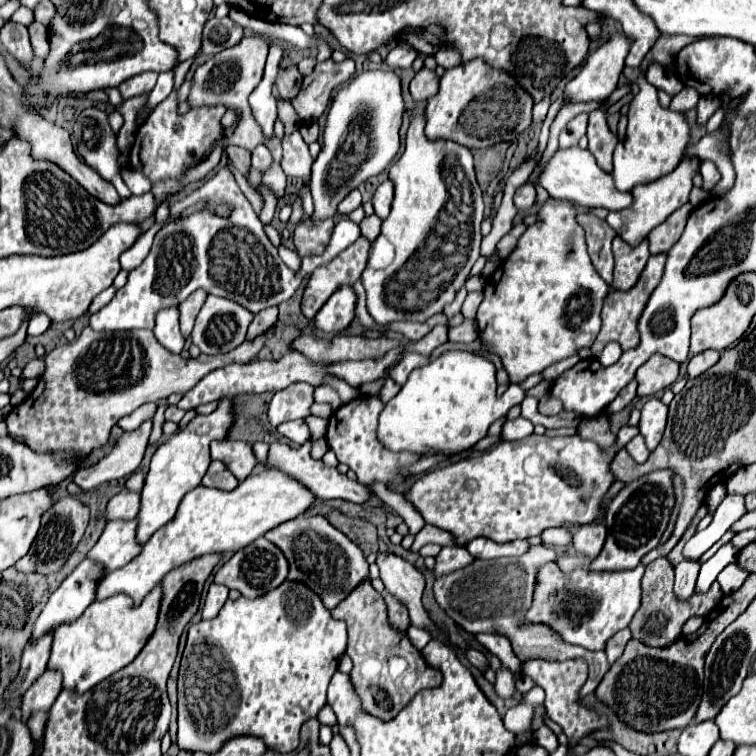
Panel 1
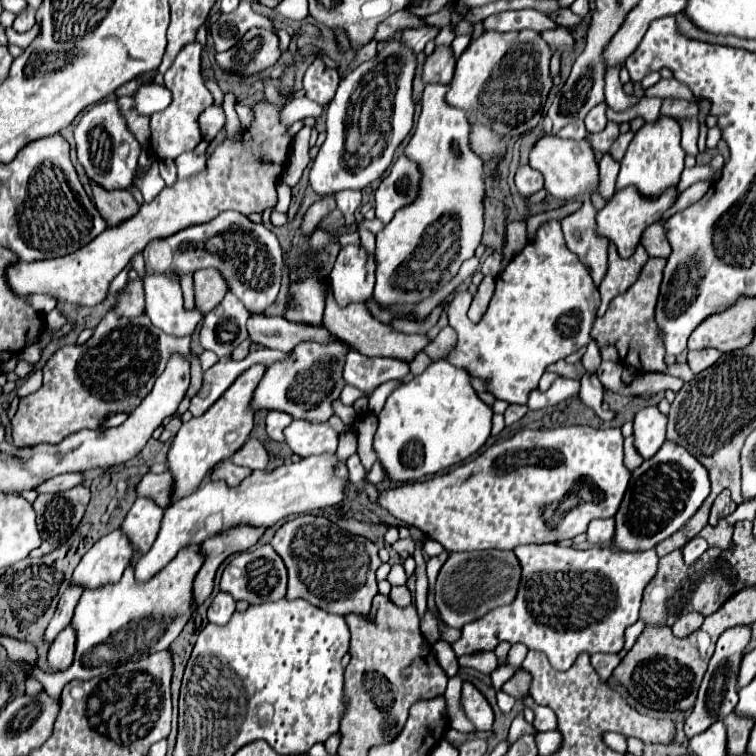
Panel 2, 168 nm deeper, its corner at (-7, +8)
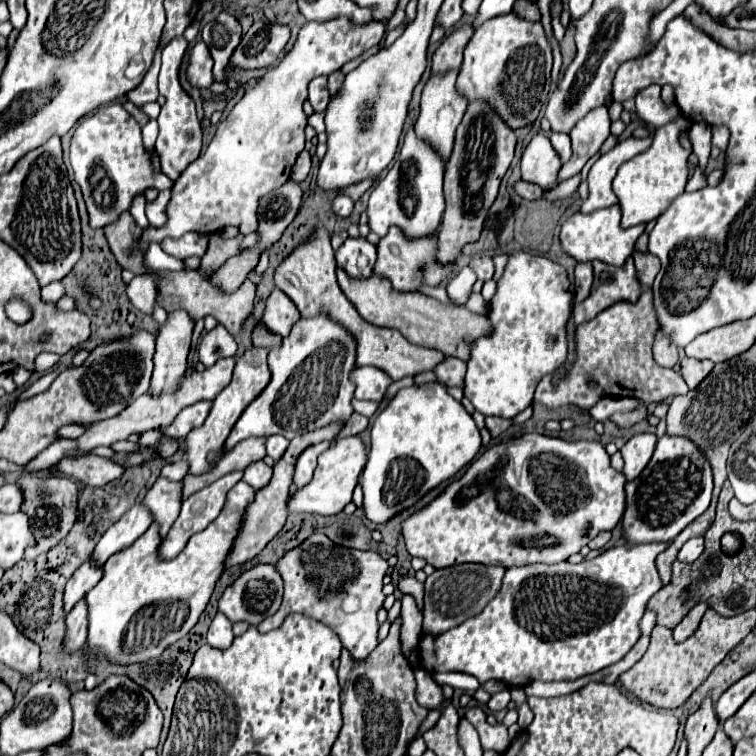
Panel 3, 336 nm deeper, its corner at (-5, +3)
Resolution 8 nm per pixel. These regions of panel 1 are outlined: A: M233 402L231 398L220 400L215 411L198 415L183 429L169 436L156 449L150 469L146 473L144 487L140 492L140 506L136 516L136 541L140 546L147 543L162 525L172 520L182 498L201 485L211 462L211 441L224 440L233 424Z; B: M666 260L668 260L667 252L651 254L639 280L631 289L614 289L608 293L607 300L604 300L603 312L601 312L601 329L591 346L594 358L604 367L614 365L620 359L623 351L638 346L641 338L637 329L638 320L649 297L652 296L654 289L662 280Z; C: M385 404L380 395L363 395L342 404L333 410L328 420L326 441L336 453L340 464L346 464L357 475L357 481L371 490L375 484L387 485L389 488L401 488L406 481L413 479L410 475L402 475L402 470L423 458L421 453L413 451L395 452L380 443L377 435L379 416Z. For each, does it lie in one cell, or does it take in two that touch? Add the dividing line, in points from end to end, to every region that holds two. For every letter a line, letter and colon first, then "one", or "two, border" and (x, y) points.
A: one
B: two, border (623, 350), (615, 341), (611, 340), (598, 354), (594, 355)
C: one

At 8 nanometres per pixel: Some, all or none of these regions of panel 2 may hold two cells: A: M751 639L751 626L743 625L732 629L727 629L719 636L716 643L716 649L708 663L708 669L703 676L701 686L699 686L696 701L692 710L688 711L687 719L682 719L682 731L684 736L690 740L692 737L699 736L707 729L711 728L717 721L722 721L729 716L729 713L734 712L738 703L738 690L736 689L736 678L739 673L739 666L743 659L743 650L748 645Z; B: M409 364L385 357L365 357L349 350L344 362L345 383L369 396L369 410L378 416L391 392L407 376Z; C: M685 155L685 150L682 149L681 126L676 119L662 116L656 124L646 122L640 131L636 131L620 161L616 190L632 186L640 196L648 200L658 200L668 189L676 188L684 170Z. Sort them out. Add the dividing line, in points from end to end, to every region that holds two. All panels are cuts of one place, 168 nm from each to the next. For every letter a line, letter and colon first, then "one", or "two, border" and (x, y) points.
A: one
B: two, border (399, 380), (392, 379), (382, 383), (369, 396)
C: one

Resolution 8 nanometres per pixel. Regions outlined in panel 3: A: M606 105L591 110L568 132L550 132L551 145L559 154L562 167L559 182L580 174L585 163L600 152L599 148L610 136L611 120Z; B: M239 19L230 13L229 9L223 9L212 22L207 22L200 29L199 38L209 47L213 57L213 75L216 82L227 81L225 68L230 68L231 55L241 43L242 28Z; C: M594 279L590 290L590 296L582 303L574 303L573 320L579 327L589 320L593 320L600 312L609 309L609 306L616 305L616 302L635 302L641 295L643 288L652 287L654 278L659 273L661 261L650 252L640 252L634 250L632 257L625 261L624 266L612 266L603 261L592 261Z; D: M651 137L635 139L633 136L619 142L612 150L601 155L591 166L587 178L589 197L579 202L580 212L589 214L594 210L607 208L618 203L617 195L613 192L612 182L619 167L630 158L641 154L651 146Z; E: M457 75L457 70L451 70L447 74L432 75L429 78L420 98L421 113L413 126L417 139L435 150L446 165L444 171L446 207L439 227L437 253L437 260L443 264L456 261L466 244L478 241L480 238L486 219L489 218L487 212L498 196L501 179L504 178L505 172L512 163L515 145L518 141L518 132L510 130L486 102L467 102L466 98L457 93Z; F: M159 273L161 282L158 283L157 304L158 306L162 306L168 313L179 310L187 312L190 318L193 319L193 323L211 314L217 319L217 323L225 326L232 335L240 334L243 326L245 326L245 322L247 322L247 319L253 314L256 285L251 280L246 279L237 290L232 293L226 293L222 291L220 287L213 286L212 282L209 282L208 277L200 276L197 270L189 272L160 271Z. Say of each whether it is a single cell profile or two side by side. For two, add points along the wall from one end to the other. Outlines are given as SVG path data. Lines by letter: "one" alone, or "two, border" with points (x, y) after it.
A: two, border (568, 132), (571, 155), (562, 163)
B: one
C: two, border (633, 257), (636, 277), (643, 287)
D: one
E: two, border (468, 102), (453, 135), (452, 152), (446, 164)
F: one

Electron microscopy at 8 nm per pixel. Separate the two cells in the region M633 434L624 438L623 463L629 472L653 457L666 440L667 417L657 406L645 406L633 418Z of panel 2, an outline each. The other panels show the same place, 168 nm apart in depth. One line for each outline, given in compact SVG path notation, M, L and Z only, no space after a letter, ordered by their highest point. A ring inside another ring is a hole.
M645 406L632 421L636 452L644 460L650 459L666 440L667 417L657 406Z
M632 436L624 438L623 463L625 467L629 469L629 472L633 472L634 469L637 469L637 467L640 467L643 461L644 459L642 459L642 457L638 455L634 447L634 438L632 438Z

